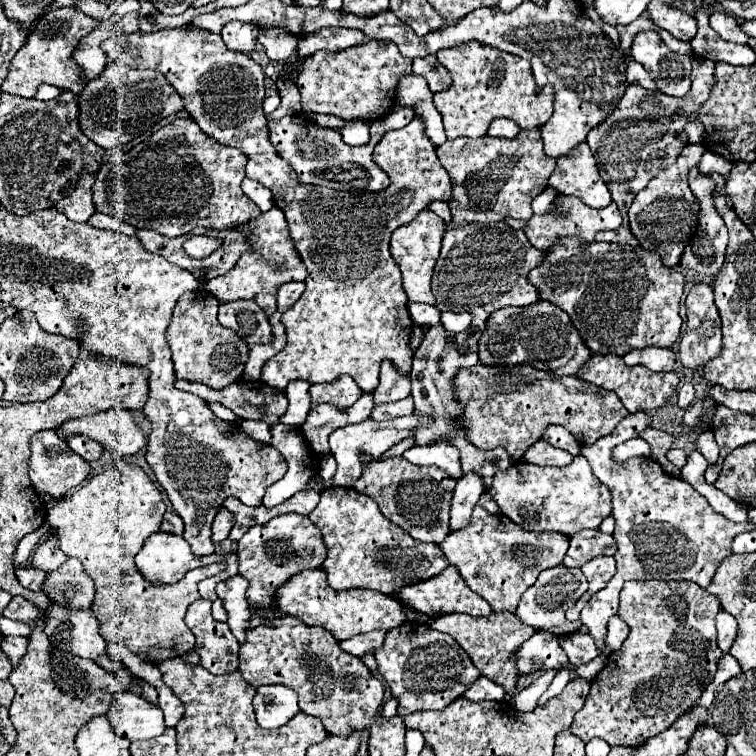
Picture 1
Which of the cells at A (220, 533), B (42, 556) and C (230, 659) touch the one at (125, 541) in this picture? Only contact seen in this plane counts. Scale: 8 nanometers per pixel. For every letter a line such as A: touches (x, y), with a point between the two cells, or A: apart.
A: apart
B: touches (58, 544)
C: touches (187, 625)

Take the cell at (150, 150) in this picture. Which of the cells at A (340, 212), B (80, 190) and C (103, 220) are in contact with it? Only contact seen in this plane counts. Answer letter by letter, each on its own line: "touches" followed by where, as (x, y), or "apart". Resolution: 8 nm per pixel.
A: touches (222, 143)
B: touches (91, 193)
C: touches (117, 218)

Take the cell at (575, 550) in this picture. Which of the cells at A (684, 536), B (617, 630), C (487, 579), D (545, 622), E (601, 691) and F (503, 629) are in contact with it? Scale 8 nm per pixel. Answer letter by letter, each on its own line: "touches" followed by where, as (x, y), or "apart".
A: touches (615, 542)
B: apart
C: touches (567, 549)
D: touches (570, 566)
E: apart
F: apart

